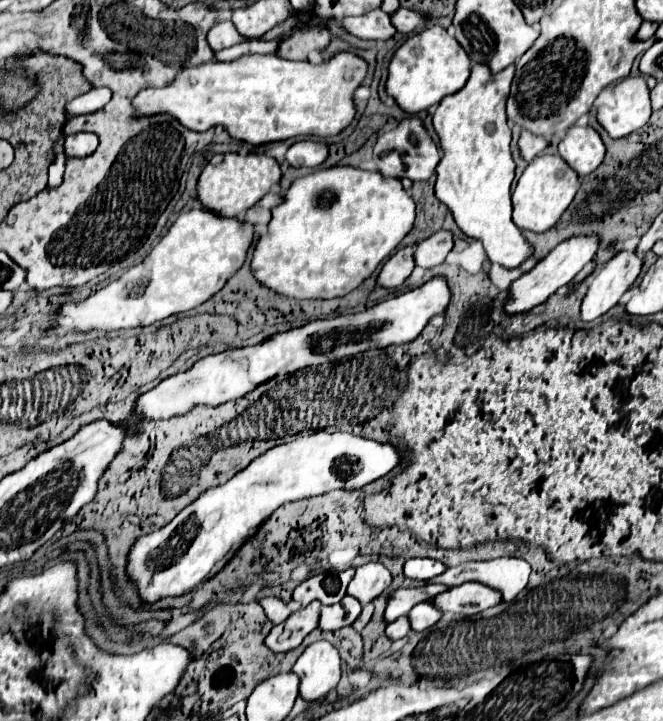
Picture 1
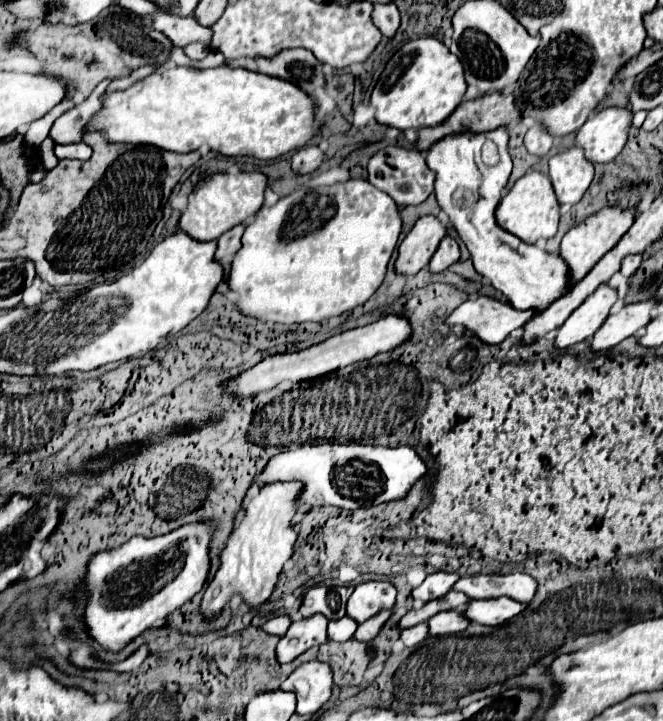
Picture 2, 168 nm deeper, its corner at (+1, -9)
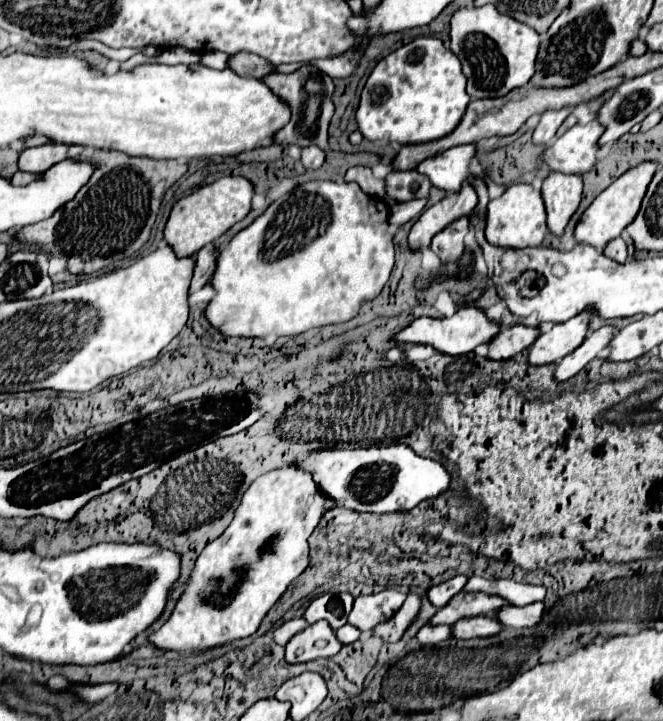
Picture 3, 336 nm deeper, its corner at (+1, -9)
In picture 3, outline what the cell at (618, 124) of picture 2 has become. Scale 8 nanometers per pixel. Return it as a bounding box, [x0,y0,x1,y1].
[543,120,605,174]

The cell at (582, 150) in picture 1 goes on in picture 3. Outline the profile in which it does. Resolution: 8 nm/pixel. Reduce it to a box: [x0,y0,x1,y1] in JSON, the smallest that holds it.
[541,172,583,236]

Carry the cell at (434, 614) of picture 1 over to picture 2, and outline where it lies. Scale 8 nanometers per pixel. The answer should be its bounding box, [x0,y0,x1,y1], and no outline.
[429,610,469,636]

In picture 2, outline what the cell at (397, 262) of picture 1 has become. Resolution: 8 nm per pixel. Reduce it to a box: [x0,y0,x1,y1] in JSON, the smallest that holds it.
[395,216,445,278]

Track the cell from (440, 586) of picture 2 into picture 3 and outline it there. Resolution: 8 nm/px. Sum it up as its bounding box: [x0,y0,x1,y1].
[429,576,467,608]

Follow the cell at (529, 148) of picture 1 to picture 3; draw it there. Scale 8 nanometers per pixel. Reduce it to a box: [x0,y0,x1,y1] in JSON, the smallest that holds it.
[533,108,573,144]

